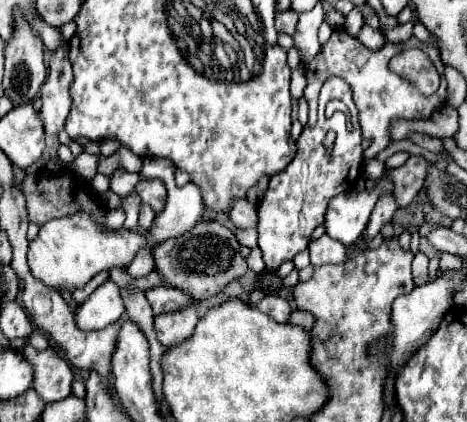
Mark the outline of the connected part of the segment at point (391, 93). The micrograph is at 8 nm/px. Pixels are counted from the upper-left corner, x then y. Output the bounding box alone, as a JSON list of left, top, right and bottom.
[304,29,446,161]

